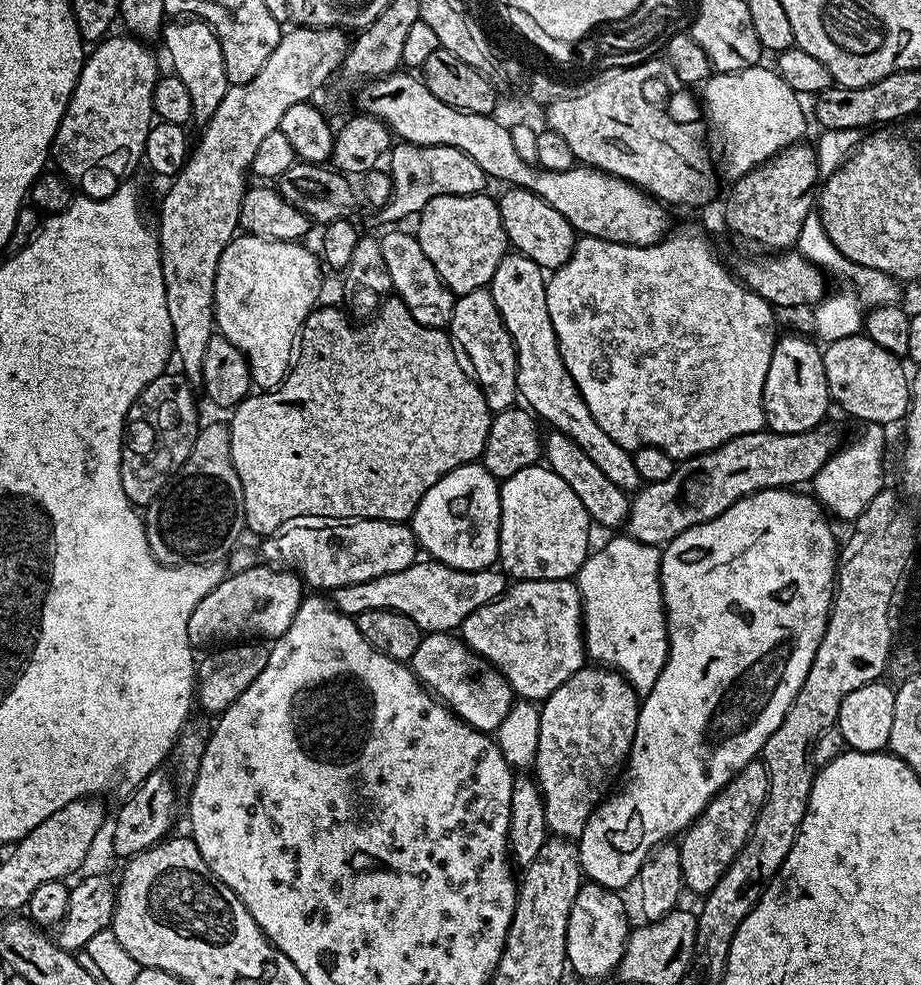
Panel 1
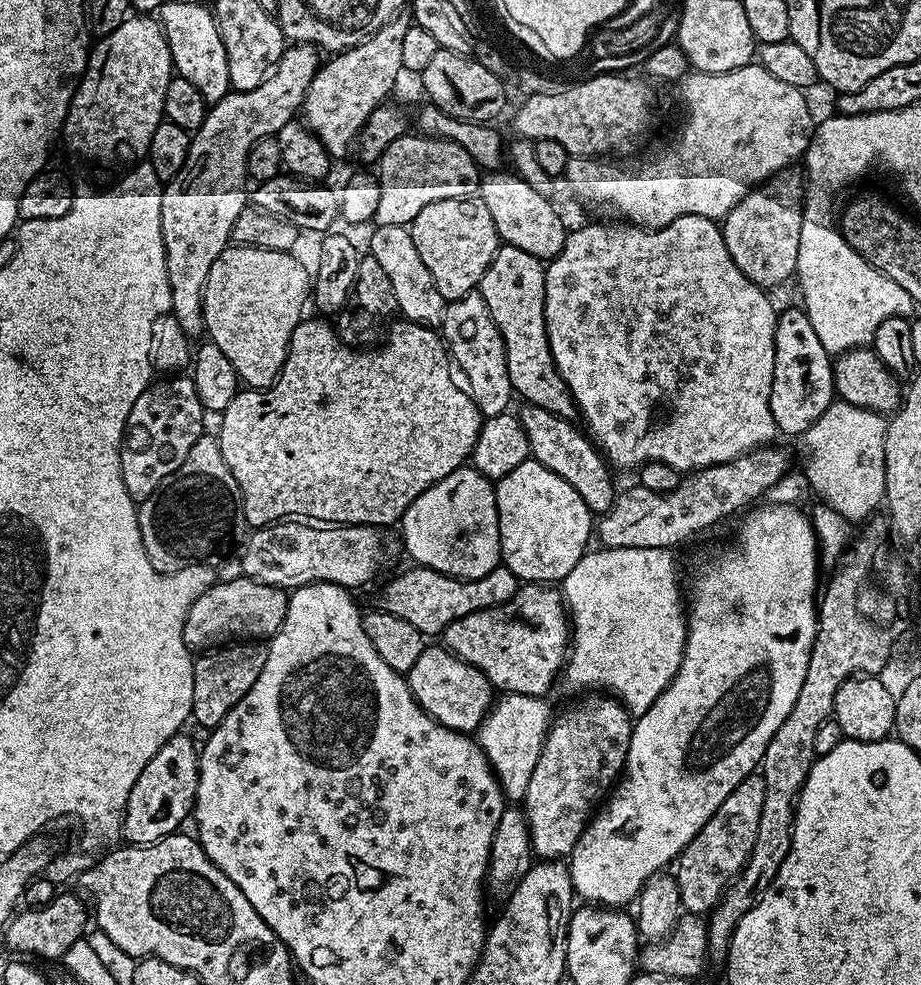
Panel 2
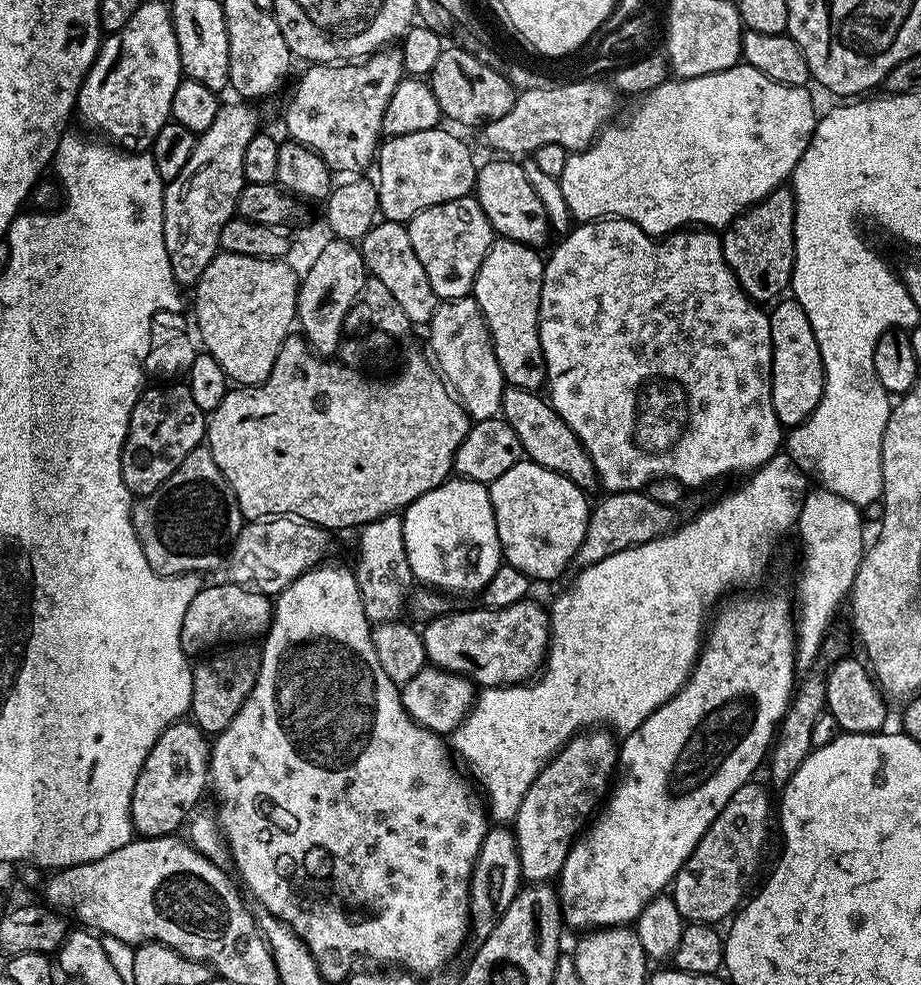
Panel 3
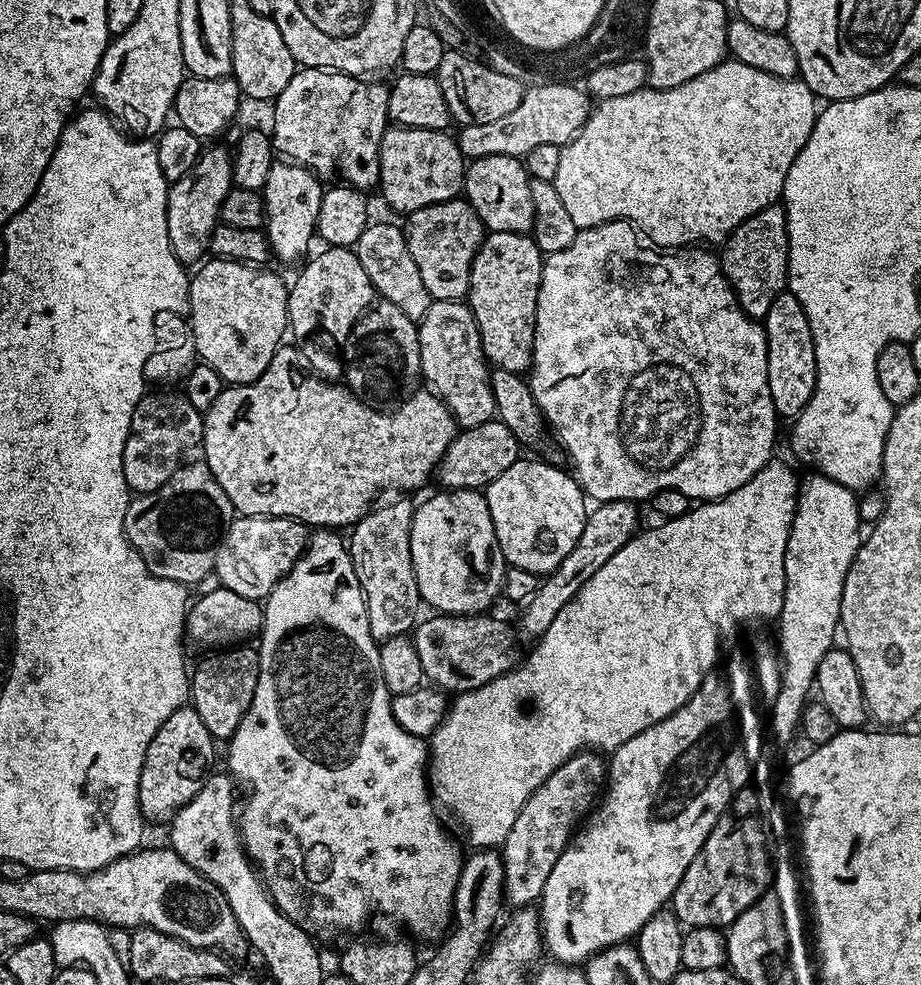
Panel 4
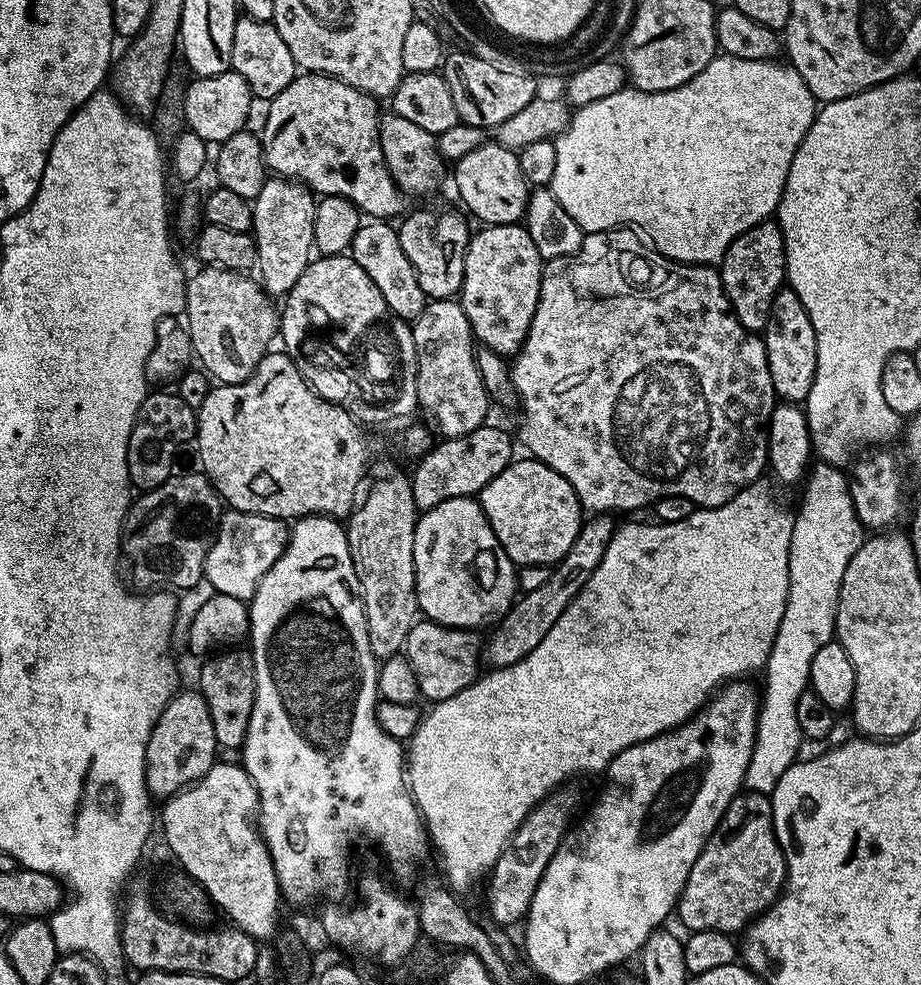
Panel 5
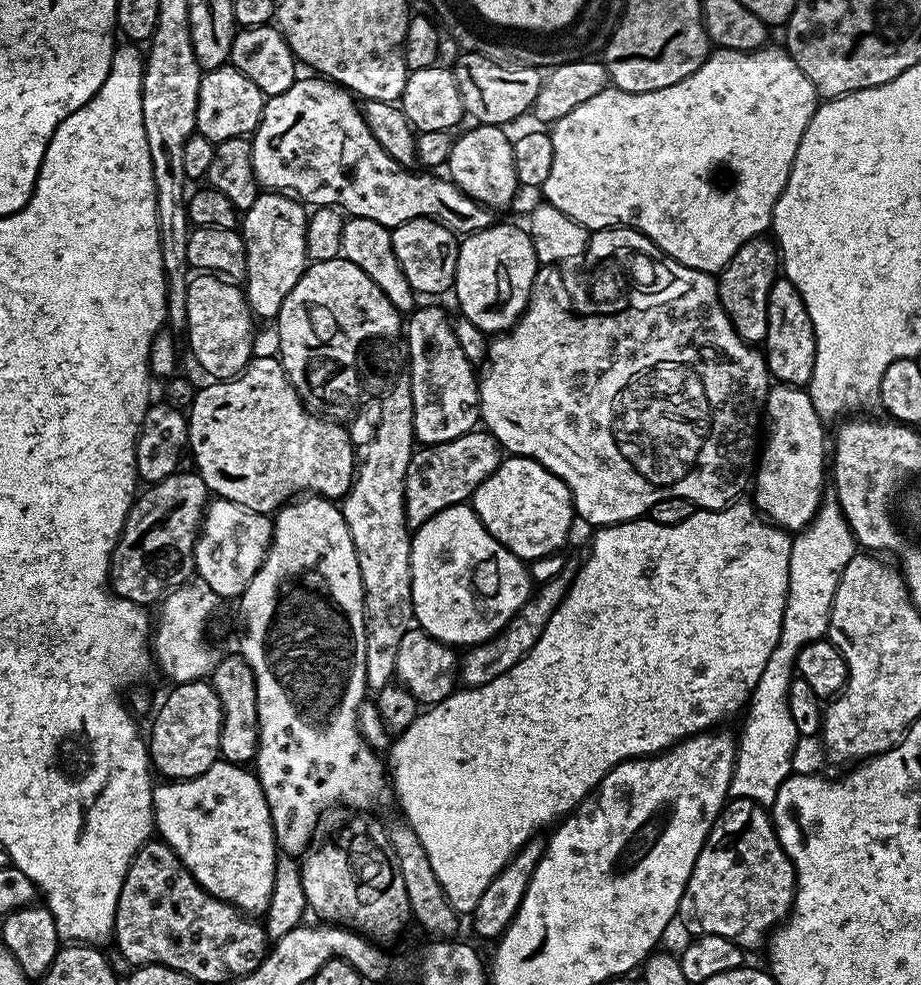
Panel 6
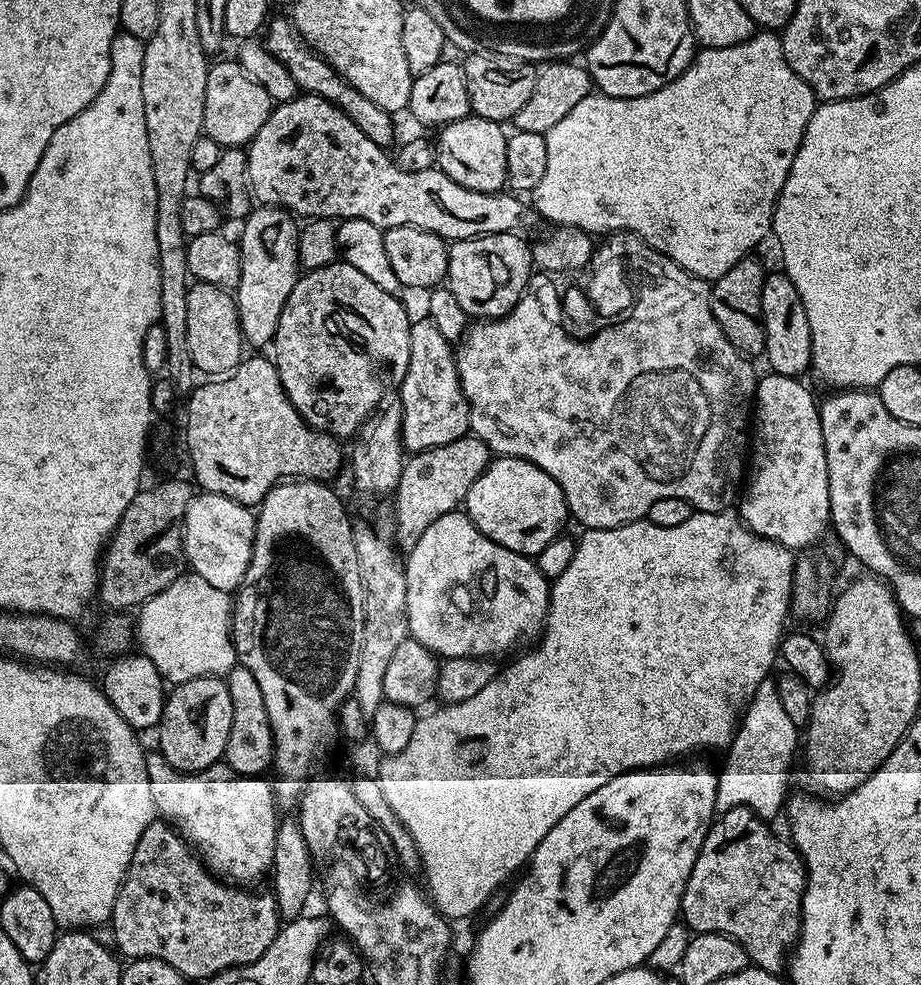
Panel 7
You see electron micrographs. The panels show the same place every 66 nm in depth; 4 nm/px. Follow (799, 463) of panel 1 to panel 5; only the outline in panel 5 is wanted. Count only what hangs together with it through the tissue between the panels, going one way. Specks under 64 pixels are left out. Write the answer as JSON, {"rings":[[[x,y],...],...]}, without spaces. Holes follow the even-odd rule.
{"rings":[[[608,514],[589,515],[581,523],[578,538],[574,538],[574,546],[570,546],[560,563],[552,568],[550,578],[538,587],[538,590],[523,593],[512,607],[499,617],[497,624],[500,625],[493,630],[492,637],[485,639],[482,644],[482,660],[489,669],[514,666],[514,662],[526,658],[526,654],[530,654],[530,650],[534,650],[534,646],[538,646],[538,642],[546,638],[550,626],[554,626],[554,622],[562,618],[562,610],[570,606],[582,586],[586,586],[598,562],[602,562],[602,554],[606,554],[606,546],[618,527],[617,521],[612,520],[615,519]]]}

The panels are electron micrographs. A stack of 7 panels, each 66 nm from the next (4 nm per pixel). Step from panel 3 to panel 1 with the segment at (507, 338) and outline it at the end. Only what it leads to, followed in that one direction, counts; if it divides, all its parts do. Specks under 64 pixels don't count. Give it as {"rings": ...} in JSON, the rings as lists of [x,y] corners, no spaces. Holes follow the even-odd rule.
{"rings":[[[512,250],[498,262],[498,270],[494,270],[494,278],[490,291],[494,298],[494,306],[498,306],[498,314],[502,314],[502,322],[506,330],[510,330],[512,341],[516,347],[518,358],[518,378],[516,391],[519,399],[549,429],[566,434],[590,457],[594,466],[614,482],[614,486],[623,488],[632,494],[641,487],[642,481],[638,470],[634,470],[632,452],[618,446],[598,422],[590,414],[590,406],[582,398],[574,378],[570,378],[570,370],[566,370],[566,362],[562,362],[562,354],[558,346],[558,338],[554,334],[554,322],[550,322],[550,309],[546,306],[545,269],[538,267],[530,258],[521,252]]]}

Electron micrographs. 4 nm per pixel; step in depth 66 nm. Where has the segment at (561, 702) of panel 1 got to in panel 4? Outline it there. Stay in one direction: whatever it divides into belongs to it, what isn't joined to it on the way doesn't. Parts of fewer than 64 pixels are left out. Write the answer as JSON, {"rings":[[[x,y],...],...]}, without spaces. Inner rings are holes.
{"rings":[[[595,751],[573,755],[527,800],[519,811],[501,849],[505,903],[512,908],[529,907],[543,896],[546,881],[571,843],[580,821],[593,809],[607,779],[607,763]]]}

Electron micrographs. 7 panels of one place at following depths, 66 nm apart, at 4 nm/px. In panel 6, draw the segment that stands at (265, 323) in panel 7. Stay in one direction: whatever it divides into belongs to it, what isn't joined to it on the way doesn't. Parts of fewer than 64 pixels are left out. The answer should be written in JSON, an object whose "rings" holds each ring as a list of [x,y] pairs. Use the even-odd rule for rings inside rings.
{"rings":[[[261,191],[254,198],[254,206],[242,213],[242,235],[246,246],[246,270],[248,275],[243,281],[244,295],[248,298],[248,308],[253,317],[271,321],[282,310],[286,294],[294,290],[298,278],[302,278],[310,261],[306,250],[306,230],[308,229],[309,209],[301,201],[282,192]]]}

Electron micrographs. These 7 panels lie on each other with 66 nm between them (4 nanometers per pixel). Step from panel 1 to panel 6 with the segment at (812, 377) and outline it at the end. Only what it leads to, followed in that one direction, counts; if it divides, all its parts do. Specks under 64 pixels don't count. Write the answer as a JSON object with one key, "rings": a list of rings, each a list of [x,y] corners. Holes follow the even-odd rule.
{"rings":[[[778,278],[770,286],[768,299],[768,333],[762,345],[764,361],[768,363],[768,374],[773,381],[782,384],[806,386],[814,374],[816,339],[810,314],[802,302],[802,294],[787,278]]]}

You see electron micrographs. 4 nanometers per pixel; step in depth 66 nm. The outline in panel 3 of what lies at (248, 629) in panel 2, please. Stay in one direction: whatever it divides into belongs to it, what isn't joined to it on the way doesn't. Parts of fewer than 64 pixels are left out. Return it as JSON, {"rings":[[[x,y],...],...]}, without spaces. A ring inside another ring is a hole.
{"rings":[[[231,582],[209,583],[201,587],[194,602],[186,606],[186,618],[182,618],[182,634],[180,635],[182,650],[189,658],[196,658],[229,642],[255,641],[267,633],[272,624],[273,611],[273,601],[262,592],[255,592],[242,587],[241,584]]]}

